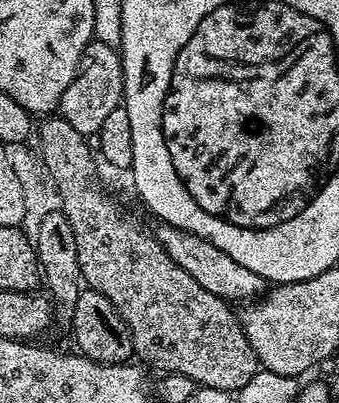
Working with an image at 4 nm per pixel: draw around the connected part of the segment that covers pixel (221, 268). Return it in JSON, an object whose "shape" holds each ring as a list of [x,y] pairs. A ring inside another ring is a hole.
{"shape":[[[162,224],[159,229],[155,234],[164,249],[167,250],[168,256],[181,269],[190,273],[191,277],[195,277],[195,281],[198,281],[199,285],[202,285],[207,292],[214,293],[226,302],[236,303],[235,301],[254,300],[266,290],[266,280],[244,268],[243,265],[224,253],[223,249],[216,248],[215,245],[205,241],[197,234],[189,234],[169,224]]]}

